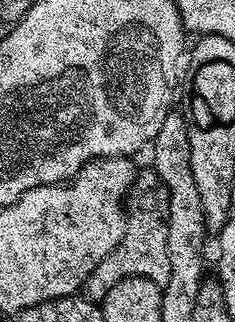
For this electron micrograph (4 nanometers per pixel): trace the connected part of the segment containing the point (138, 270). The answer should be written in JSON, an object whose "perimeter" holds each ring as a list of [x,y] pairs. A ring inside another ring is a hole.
{"perimeter":[[[140,170],[136,173],[136,182],[130,189],[130,196],[131,199],[144,200],[144,205],[134,212],[127,213],[122,242],[105,260],[98,262],[98,266],[84,284],[83,295],[93,302],[102,302],[110,289],[131,276],[146,278],[161,286],[170,278],[170,250],[166,250],[170,218],[168,189],[164,187],[160,175],[155,170]]]}

